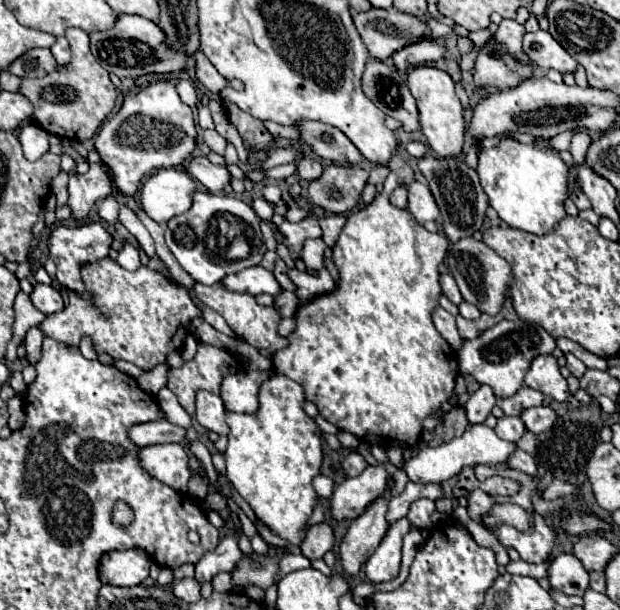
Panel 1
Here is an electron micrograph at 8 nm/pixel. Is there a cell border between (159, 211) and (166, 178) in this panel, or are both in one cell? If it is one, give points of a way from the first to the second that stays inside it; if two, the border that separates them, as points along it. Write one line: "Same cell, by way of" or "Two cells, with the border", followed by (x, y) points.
Same cell, by way of (163, 195)

